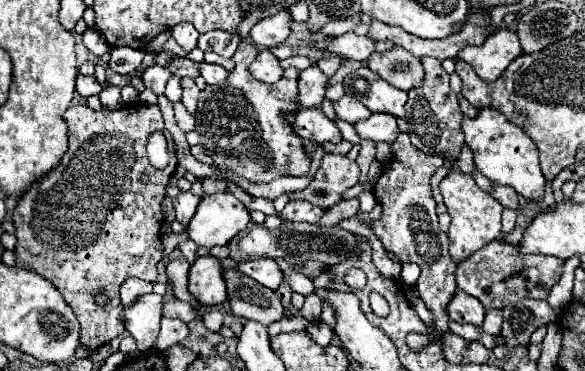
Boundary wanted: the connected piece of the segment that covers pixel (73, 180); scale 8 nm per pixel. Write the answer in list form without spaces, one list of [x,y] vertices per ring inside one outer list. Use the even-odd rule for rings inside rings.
[[[86,104],[70,106],[64,112],[64,120],[68,124],[68,150],[64,158],[52,168],[44,178],[36,180],[30,190],[22,194],[16,206],[16,218],[22,224],[16,224],[16,266],[36,272],[48,282],[56,286],[62,294],[66,304],[74,310],[80,322],[80,346],[86,350],[96,350],[118,334],[124,332],[124,324],[118,318],[122,312],[120,304],[120,284],[130,276],[156,282],[158,276],[158,262],[162,260],[160,252],[160,228],[162,228],[162,210],[160,202],[166,196],[164,186],[168,184],[174,168],[176,168],[176,154],[174,142],[168,140],[168,156],[170,162],[166,168],[158,170],[150,164],[144,152],[144,138],[152,132],[164,132],[164,120],[158,106],[148,104],[130,104],[118,110],[100,108],[98,112],[90,110]],[[140,174],[148,174],[148,184],[140,184]],[[104,292],[108,302],[98,304],[94,294]]]

